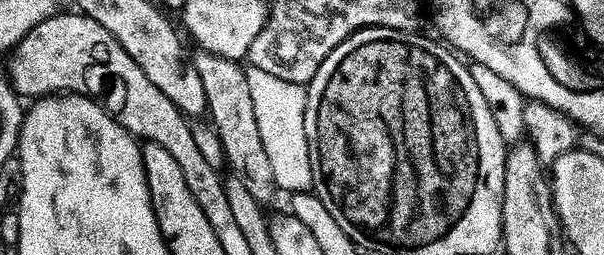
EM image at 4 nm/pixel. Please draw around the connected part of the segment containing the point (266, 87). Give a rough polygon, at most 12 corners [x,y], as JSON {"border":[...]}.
{"border":[[269,75],[254,113],[281,192],[311,192],[307,90]]}

